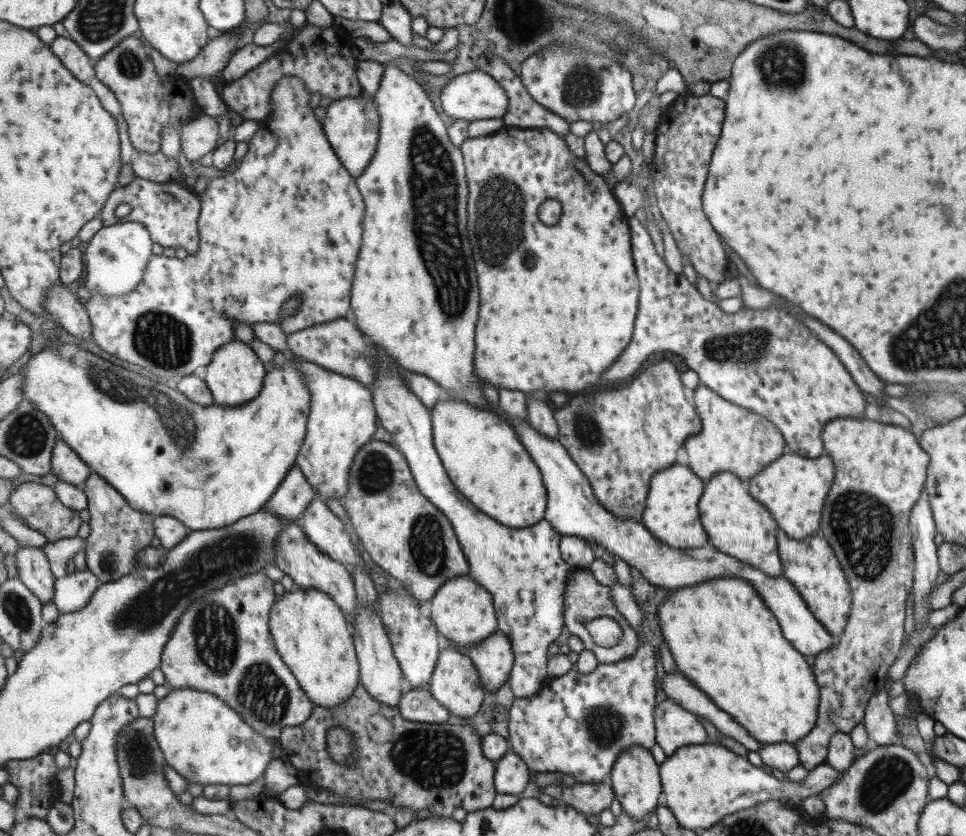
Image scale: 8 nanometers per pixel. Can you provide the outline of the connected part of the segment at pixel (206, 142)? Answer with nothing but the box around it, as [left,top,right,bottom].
[181,113,219,161]

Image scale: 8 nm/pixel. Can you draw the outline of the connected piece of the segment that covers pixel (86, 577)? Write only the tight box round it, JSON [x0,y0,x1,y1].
[54,570,102,613]

